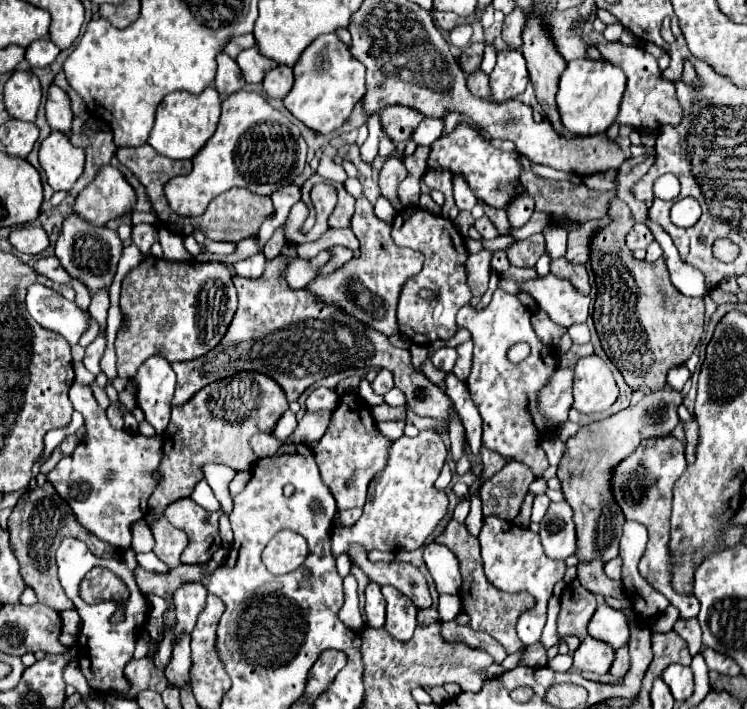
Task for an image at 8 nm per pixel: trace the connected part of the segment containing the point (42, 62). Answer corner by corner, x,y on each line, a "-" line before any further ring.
41,38
41,40
27,46
25,60
31,64
31,68
45,68
57,58
59,52
61,50
49,38

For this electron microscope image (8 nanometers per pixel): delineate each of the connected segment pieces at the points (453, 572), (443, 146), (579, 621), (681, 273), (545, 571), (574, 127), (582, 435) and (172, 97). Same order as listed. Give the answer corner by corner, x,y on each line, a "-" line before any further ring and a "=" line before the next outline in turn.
431,542
425,546
423,560
427,564
429,574
435,580
439,594
457,594
461,588
461,574
459,574
459,562
455,560
455,554
437,542
=
459,122
453,132
441,136
431,144
429,156
431,168
449,168
453,174
463,172
473,194
493,208
505,208
515,194
515,182
519,180
521,166
517,162
517,152
503,152
493,148
471,124
=
575,578
563,588
561,594
561,612
557,618
557,634
563,640
565,636
577,636
583,640
587,636
587,624
595,614
597,598
587,592
=
647,220
647,226
651,228
655,240
661,244
663,248
663,258
669,266
669,272
671,272
671,282
673,286
683,294
683,296
699,296
703,298
707,288
705,288
705,282
703,282
703,274
685,264
681,258
679,258
679,252
671,240
671,236
667,236
667,232
663,232
663,228
659,228
655,222
=
497,516
483,518
479,544
481,544
485,576
495,588
499,588
501,592
527,592
535,596
535,608
529,608
527,612
523,612
523,616
519,616
515,630
523,644
539,642
541,630
545,626
545,616
547,616
547,600
553,592
555,582
559,582
565,574
565,562
551,560
545,556
539,542
539,534
523,530
513,522
505,522
=
577,58
567,64
559,78
557,108
565,130
573,136
591,136
605,132
617,118
619,104
625,92
625,74
621,68
607,64
607,60
=
661,388
647,394
637,406
629,406
601,422
583,426
565,446
565,456
559,462
557,478
561,480
567,504
573,508
573,522
577,530
577,552
579,562
601,560
607,562
619,554
619,538
625,524
623,512
611,494
611,470
623,458
627,458
641,440
667,436
681,420
677,414
679,404
683,404
681,390
=
209,86
199,96
183,92
183,90
171,92
165,96
165,100
157,108
155,124
147,142
159,154
171,160
193,158
205,146
205,142
213,136
219,122
219,114
221,114
221,102
219,102
219,92
215,90
215,86

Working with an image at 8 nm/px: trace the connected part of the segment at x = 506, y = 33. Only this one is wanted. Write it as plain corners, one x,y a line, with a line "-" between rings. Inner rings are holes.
515,8
509,16
505,16
501,36
507,42
507,46
511,46
515,50
521,50
521,46
523,46
523,40
521,40
523,26
525,26
525,14
523,14
521,8

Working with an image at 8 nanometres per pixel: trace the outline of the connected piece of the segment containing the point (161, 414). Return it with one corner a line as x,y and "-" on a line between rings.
151,356
139,366
133,382
137,384
137,406
161,436
170,421
175,392
175,372
171,364
161,356

